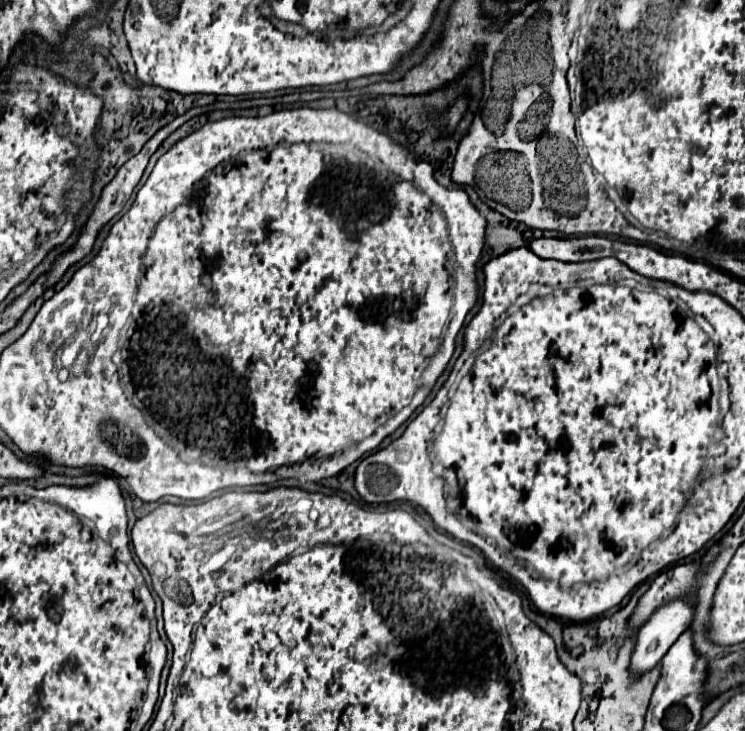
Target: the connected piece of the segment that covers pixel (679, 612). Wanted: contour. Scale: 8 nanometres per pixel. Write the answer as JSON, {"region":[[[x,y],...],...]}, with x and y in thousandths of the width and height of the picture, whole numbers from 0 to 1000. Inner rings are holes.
{"region":[[[906,819],[903,825],[895,825],[893,833],[879,836],[871,852],[858,860],[844,904],[844,921],[850,926],[860,926],[882,912],[898,885],[922,860],[925,847],[930,847],[930,830],[925,830],[925,825],[914,825],[914,819]]]}

